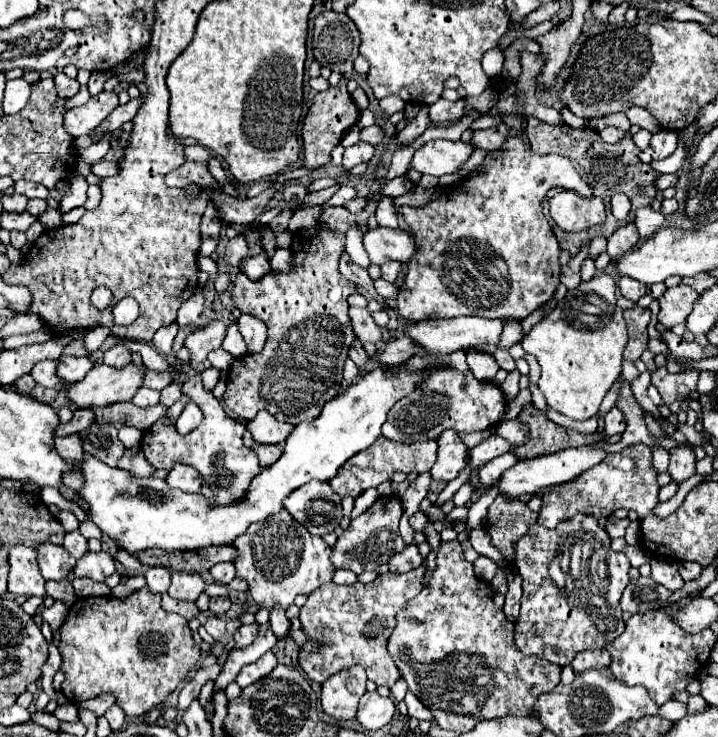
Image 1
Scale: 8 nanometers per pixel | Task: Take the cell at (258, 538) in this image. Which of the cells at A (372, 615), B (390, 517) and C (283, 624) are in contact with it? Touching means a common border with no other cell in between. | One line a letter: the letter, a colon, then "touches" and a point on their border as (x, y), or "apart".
A: touches (320, 586)
B: touches (331, 559)
C: touches (278, 606)

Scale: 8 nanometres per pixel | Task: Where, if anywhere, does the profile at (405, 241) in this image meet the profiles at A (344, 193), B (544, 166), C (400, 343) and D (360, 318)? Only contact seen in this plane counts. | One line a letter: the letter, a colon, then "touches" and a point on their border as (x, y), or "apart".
A: apart
B: touches (416, 248)
C: apart
D: apart

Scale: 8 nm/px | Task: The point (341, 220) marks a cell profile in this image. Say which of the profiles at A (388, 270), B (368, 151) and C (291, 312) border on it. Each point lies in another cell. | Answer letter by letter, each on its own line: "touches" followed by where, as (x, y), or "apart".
A: apart
B: apart
C: touches (332, 227)

